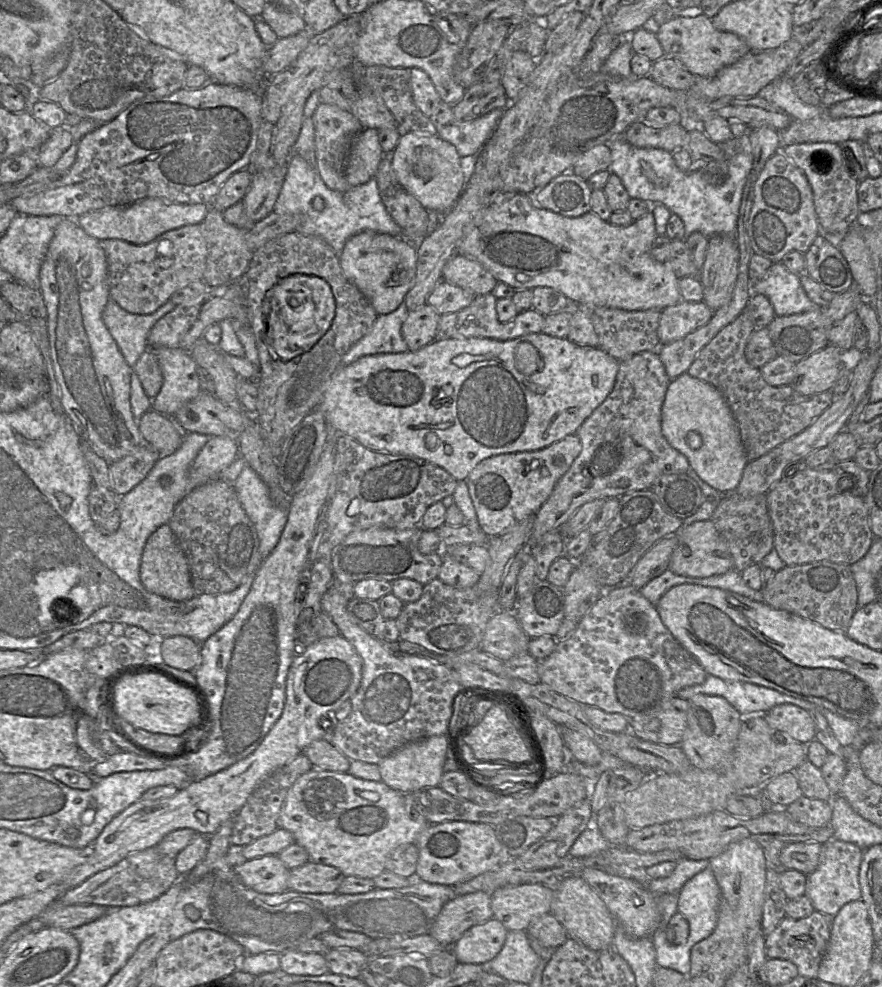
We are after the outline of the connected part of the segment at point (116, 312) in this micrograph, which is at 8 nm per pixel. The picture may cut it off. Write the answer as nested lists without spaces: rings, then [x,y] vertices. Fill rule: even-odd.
[[[109,298],[102,312],[102,319],[130,367],[133,367],[148,349],[147,338],[153,326],[175,307],[170,299],[154,313],[138,315],[125,311]]]

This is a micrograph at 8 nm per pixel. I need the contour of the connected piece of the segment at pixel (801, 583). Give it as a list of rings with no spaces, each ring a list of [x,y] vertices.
[[[817,561],[808,564],[786,566],[775,572],[774,577],[763,587],[764,603],[785,610],[802,618],[818,623],[826,629],[845,632],[850,626],[852,617],[858,608],[858,591],[850,565],[830,561]]]

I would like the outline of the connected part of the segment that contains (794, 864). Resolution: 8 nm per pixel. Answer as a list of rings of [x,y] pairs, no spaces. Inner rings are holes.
[[[788,843],[780,852],[780,864],[808,875],[817,868],[822,848],[820,843]]]

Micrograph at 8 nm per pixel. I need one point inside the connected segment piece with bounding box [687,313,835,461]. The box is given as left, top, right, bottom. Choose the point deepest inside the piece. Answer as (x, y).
(767, 416)

